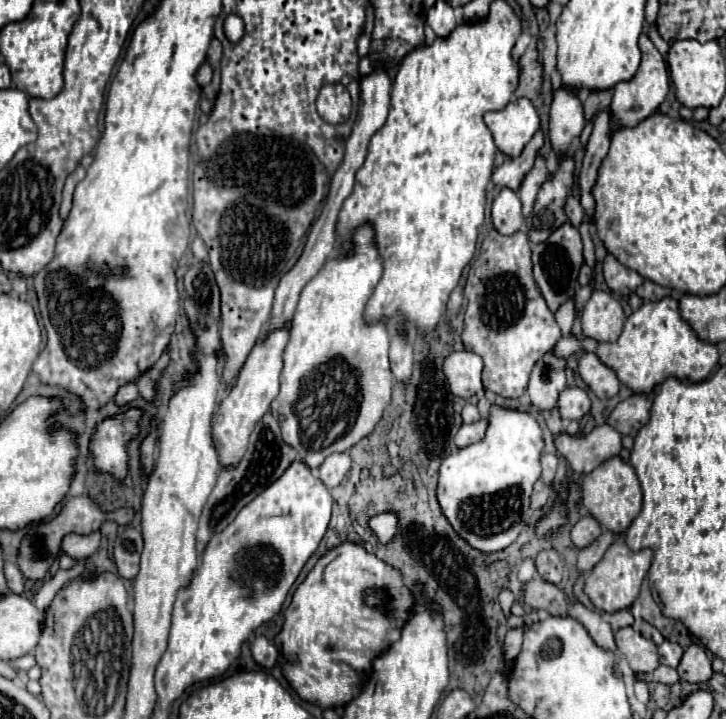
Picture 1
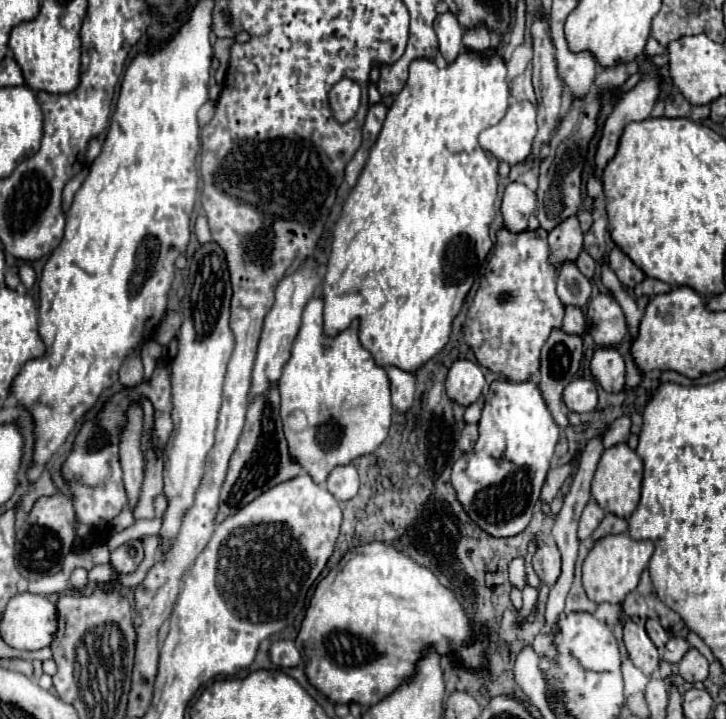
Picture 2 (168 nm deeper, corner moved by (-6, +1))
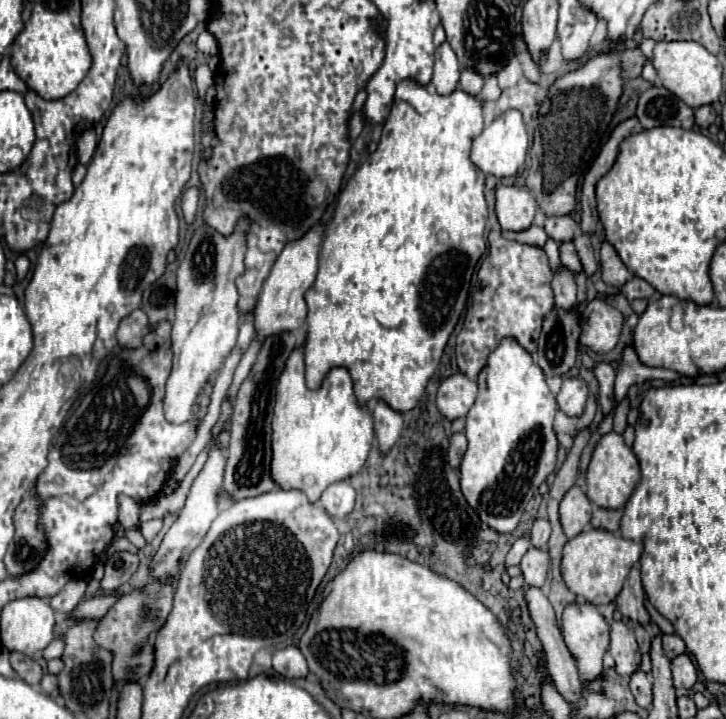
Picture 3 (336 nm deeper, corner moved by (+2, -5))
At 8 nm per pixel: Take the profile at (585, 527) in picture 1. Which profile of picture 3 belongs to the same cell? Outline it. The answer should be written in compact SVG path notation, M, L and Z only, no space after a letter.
M572 486L566 494L564 500L560 502L560 522L564 528L564 534L568 538L574 538L582 530L588 528L592 516L592 502L584 494L580 486Z

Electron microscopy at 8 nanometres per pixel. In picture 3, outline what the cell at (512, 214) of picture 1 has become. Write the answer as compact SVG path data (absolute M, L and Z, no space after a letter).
M498 186L496 188L496 216L502 230L524 232L532 226L538 204L530 190L520 186Z

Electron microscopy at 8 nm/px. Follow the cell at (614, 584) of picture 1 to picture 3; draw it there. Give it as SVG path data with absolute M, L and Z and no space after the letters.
M590 528L580 532L580 536L570 538L562 550L562 580L570 592L582 596L586 602L596 606L612 602L630 572L630 568L640 560L642 544L634 540L624 540L618 534L604 532L602 528Z

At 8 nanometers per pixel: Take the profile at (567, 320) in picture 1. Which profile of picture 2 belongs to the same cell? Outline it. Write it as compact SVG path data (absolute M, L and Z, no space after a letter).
M566 262L558 276L558 298L564 306L584 306L590 298L590 280L572 264Z

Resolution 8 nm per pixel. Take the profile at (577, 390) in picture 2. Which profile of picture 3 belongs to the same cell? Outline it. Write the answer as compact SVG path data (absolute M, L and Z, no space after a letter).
M566 378L556 396L556 402L568 416L582 416L588 395L588 386L582 378Z

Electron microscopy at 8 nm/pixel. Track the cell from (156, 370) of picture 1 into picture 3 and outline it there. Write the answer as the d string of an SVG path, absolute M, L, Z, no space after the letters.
M26 496L14 512L16 534L8 546L4 564L12 576L30 572L46 554L44 532L36 528L40 500L36 496Z

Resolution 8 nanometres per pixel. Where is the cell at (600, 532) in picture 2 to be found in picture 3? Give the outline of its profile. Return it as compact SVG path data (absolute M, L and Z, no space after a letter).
M594 508L592 514L592 526L602 528L608 532L618 532L622 518L622 510L606 510L606 508Z

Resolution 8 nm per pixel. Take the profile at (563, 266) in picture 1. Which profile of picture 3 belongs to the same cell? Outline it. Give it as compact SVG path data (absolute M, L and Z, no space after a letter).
M548 216L546 218L546 234L556 242L568 242L574 238L578 224L570 216Z

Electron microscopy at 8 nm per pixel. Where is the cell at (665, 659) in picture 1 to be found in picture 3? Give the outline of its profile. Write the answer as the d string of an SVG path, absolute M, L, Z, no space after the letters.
M664 634L664 636L662 636L662 644L664 644L664 652L666 652L666 656L668 656L670 660L686 652L684 640L682 640L680 636L676 636L676 634L670 634L670 636Z

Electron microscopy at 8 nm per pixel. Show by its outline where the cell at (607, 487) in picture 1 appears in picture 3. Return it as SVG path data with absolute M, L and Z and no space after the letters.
M608 432L604 434L590 458L590 464L586 468L586 480L584 480L584 490L590 502L594 502L600 508L624 508L626 500L630 498L632 490L636 488L640 480L640 466L636 460L636 454L624 444L622 434Z

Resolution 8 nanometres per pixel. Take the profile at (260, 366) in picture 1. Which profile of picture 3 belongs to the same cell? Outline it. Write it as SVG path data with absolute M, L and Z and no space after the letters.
M316 224L312 232L306 232L300 240L292 240L292 244L286 244L282 254L278 256L276 264L272 266L270 276L264 282L262 294L256 304L256 330L260 332L260 338L266 338L270 334L280 334L286 330L296 330L306 320L306 302L304 292L314 284L316 270L318 270L318 252L324 236L324 226Z

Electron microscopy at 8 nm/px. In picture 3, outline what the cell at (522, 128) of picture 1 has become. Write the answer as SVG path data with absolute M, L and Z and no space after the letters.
M508 110L502 116L498 116L490 126L486 126L482 130L482 134L474 140L470 160L484 174L492 174L496 178L510 178L524 164L528 148L530 148L530 140L528 140L528 134L526 134L526 126L522 122L522 114L516 112L516 110Z

